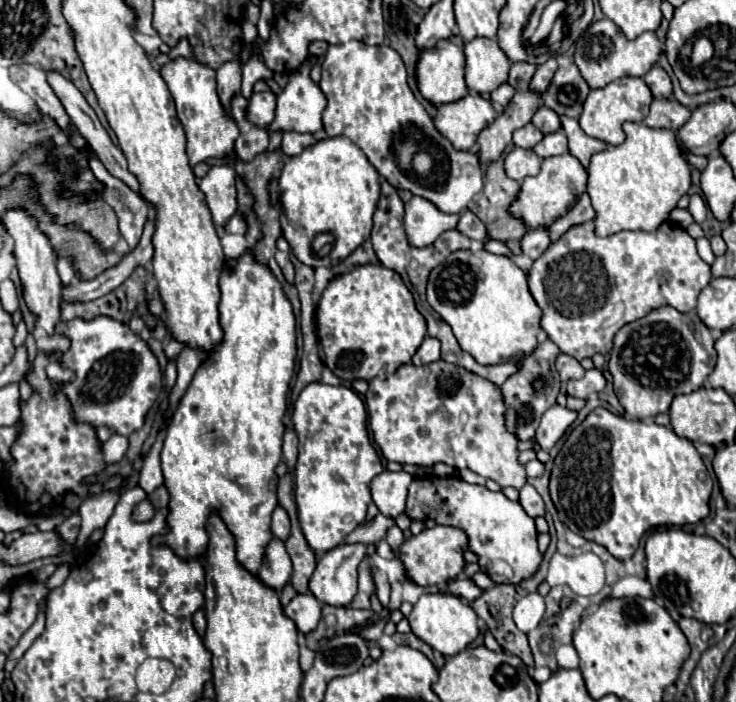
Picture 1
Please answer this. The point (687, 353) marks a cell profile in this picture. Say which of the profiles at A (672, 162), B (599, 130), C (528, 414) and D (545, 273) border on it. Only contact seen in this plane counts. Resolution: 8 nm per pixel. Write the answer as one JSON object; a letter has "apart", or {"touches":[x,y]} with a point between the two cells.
{"A":"apart","B":"apart","C":"apart","D":{"touches":[644,316]}}

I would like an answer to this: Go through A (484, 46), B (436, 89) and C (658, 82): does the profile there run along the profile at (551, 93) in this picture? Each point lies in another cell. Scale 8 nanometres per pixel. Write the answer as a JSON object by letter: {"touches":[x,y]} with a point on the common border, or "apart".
{"A":"apart","B":"apart","C":"apart"}

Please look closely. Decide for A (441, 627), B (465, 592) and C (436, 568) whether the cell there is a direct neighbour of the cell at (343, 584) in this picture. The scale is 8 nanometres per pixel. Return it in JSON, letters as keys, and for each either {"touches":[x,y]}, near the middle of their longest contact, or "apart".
{"A":"apart","B":"apart","C":"apart"}

